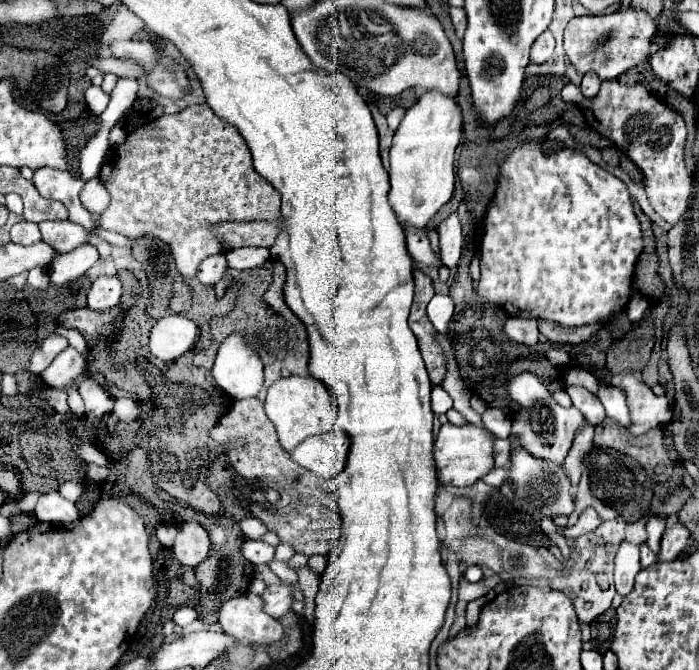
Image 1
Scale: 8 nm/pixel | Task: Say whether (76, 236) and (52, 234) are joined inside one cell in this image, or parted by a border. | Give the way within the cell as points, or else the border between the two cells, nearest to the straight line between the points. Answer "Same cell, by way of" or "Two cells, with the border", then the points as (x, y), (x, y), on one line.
Same cell, by way of (65, 230)

